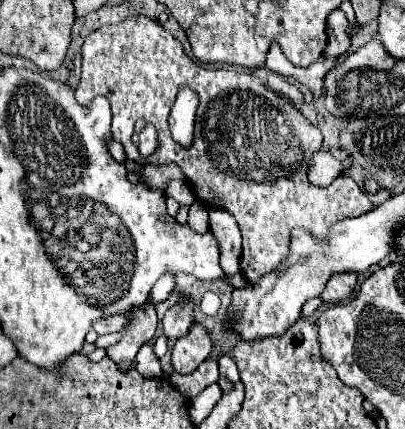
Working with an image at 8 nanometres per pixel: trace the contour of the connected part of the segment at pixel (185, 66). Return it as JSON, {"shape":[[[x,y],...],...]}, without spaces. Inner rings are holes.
{"shape":[[[131,16],[113,28],[99,28],[93,32],[93,36],[87,36],[83,44],[83,74],[75,90],[75,98],[79,104],[85,104],[95,96],[105,96],[109,100],[113,112],[113,138],[125,146],[129,160],[143,164],[179,164],[185,172],[185,178],[193,186],[197,200],[205,202],[209,208],[229,210],[237,218],[243,236],[241,274],[247,278],[247,282],[257,282],[261,276],[275,270],[275,266],[287,256],[289,234],[295,226],[303,226],[317,236],[325,236],[331,224],[373,210],[371,200],[351,176],[341,174],[329,186],[315,186],[309,182],[309,160],[317,150],[323,148],[323,134],[285,96],[269,90],[253,74],[225,68],[207,70],[195,64],[183,52],[181,42],[173,38],[159,22],[153,22],[147,16]],[[179,86],[189,86],[201,98],[197,140],[191,148],[177,144],[171,138],[167,126],[167,118]],[[137,120],[145,120],[157,130],[157,148],[151,156],[141,156],[137,146],[131,142],[133,126]]]}

